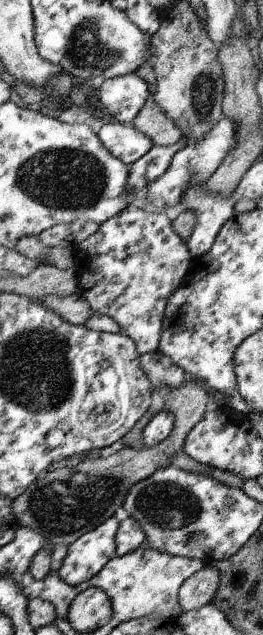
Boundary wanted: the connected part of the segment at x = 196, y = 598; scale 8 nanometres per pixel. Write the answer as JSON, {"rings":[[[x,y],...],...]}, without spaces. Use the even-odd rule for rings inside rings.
{"rings":[[[204,566],[190,576],[178,590],[182,612],[200,609],[208,605],[219,584],[219,573],[211,566]]]}

